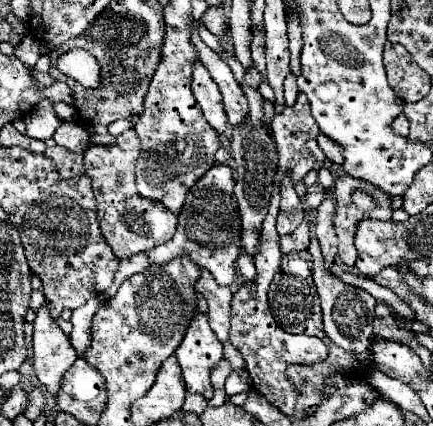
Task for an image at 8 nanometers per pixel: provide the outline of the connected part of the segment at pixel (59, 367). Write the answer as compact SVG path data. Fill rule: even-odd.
M46 304L36 314L34 320L34 374L50 394L58 394L64 372L76 362L76 350L70 338L58 328L50 314L46 314Z

